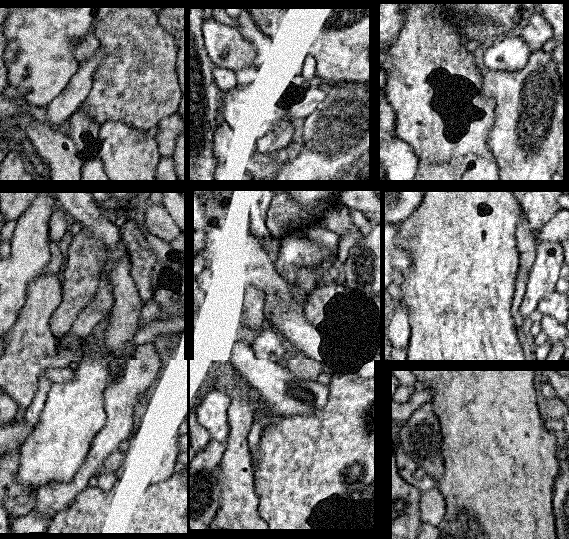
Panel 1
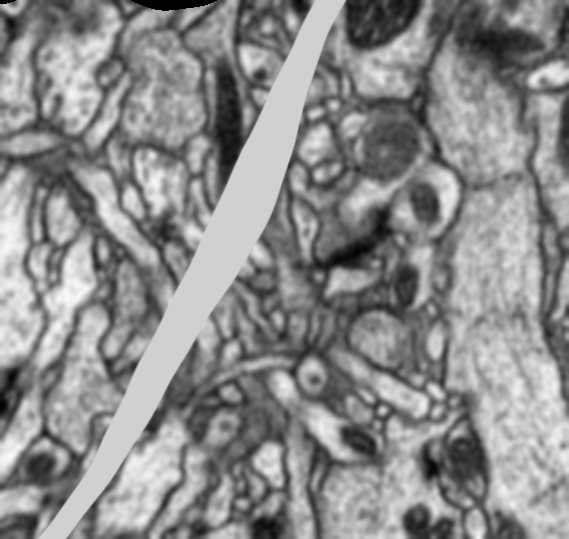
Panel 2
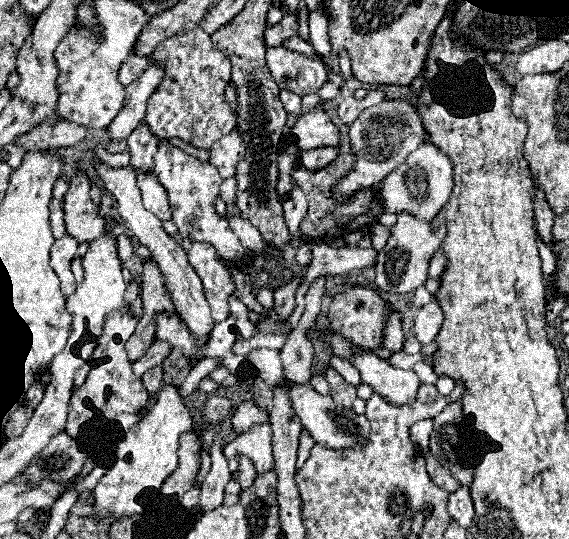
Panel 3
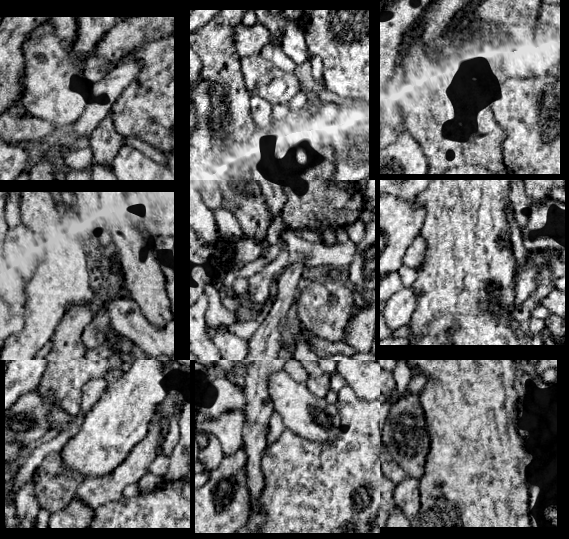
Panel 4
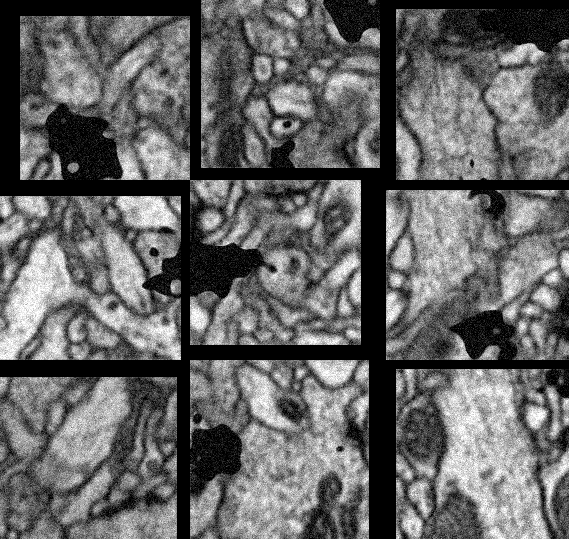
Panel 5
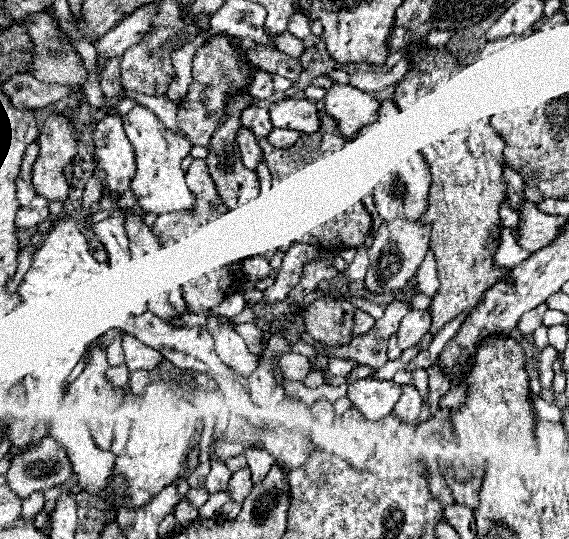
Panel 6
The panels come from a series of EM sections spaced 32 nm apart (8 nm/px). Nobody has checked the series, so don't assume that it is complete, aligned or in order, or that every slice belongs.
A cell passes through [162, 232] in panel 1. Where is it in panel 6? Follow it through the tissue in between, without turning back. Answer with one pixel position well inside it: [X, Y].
[160, 184]

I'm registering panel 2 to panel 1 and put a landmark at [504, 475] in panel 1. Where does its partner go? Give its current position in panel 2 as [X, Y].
[544, 489]

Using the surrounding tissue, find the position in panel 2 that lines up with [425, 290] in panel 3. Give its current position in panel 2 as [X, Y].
[434, 305]

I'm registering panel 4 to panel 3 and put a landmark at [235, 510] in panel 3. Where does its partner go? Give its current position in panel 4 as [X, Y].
[199, 488]

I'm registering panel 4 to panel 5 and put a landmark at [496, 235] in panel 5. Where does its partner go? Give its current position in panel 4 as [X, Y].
[512, 237]

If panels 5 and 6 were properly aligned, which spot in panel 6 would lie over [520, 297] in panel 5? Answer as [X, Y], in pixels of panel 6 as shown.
[539, 305]

